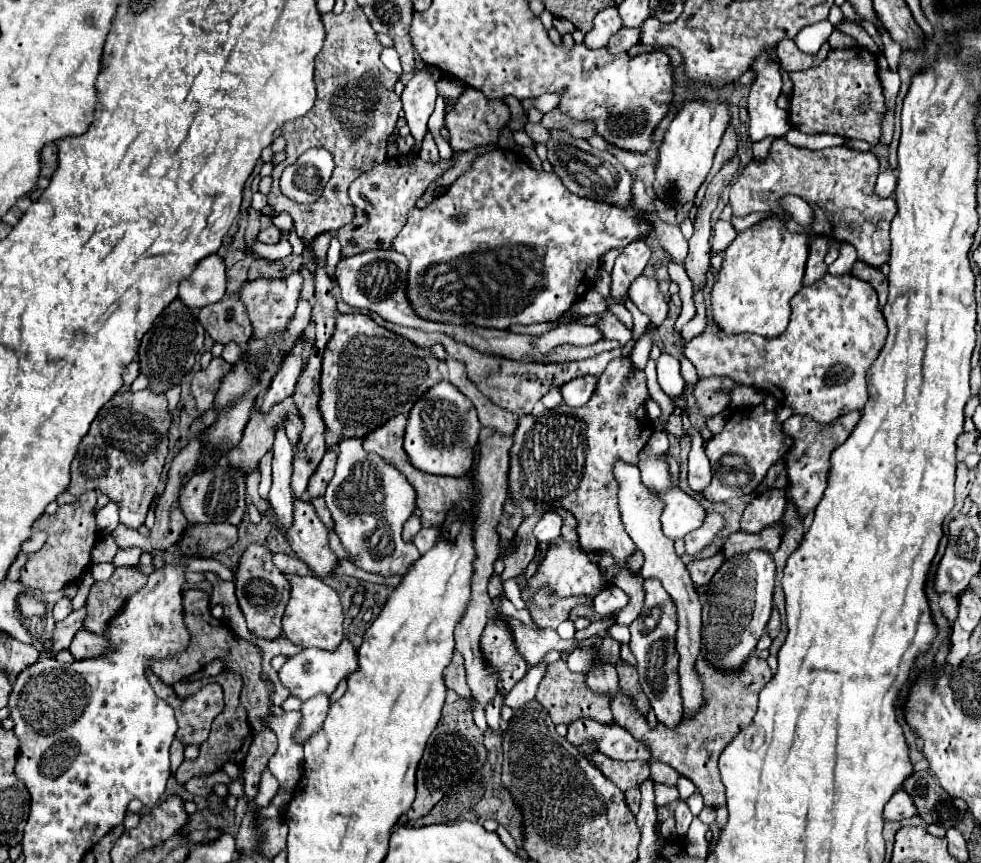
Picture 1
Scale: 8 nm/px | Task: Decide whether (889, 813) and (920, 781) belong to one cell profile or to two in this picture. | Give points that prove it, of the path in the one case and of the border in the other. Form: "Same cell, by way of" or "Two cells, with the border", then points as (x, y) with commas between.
Two cells, with the border (901, 788), (906, 793), (908, 793), (908, 795), (912, 798), (912, 801), (914, 802), (914, 805), (917, 809), (917, 814)

